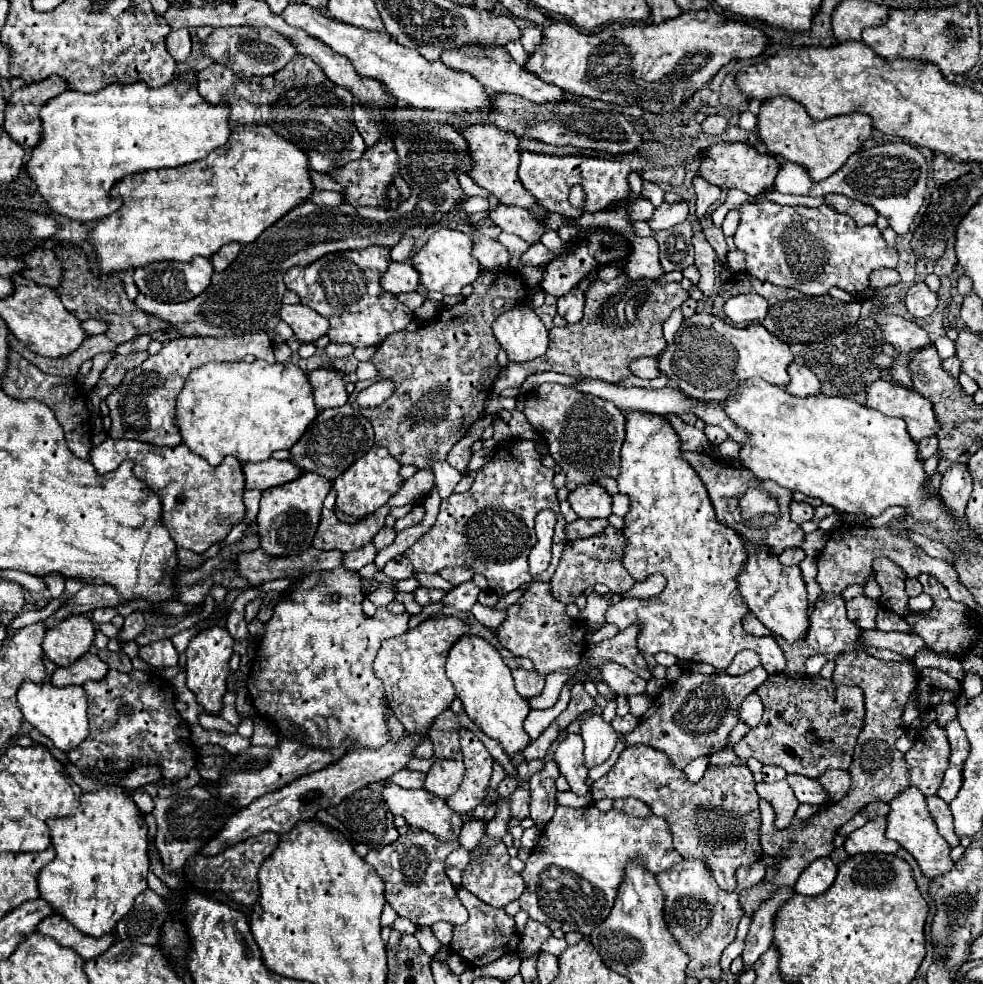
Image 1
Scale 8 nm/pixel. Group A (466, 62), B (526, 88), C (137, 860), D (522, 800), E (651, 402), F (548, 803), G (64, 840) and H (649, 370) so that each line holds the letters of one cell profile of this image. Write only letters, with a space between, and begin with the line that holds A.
A B
C G
D
E
F
H

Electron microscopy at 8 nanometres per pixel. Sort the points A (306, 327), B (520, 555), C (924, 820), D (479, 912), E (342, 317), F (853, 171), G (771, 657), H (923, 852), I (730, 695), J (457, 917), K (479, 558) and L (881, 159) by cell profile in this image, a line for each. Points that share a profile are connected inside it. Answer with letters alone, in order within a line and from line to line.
A
B K
C H
D
E
F L
G
I
J

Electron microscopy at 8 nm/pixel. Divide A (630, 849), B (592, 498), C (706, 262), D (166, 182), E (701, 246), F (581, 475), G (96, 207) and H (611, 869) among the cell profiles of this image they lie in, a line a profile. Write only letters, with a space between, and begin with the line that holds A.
A H
B
C E
D
F
G

